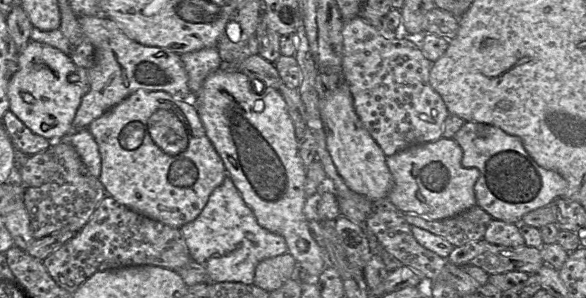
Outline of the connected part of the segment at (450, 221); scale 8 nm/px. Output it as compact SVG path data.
M474 206L443 220L430 221L413 214L405 214L405 219L409 225L438 235L454 247L460 247L484 239L486 229L493 218L483 208Z

